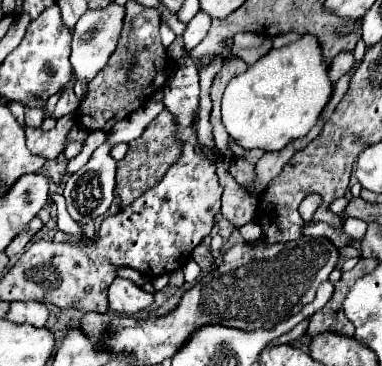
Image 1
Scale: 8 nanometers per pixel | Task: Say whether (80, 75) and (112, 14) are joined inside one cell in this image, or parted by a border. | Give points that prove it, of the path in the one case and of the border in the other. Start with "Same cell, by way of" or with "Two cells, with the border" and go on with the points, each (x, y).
Same cell, by way of (96, 45)

